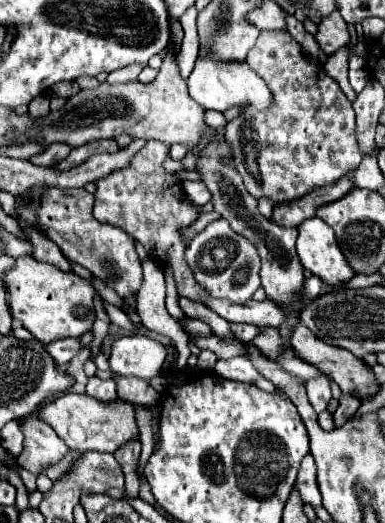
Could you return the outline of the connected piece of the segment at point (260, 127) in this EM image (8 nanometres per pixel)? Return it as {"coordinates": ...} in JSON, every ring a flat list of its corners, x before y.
{"coordinates":[[262,31,256,45,248,51,246,61,266,81,274,95,270,111,240,107,240,115,228,121,224,131,224,139,230,145,230,161,224,159,224,163,230,163,230,167,234,167,242,175,250,195,254,195,256,199,266,195,274,201,274,205,288,203,318,187,336,183,342,175,360,165,362,155,358,151,358,141,354,135,356,121,350,101,346,99,338,83,326,75,322,65,314,65,302,55,300,45,288,31]]}

